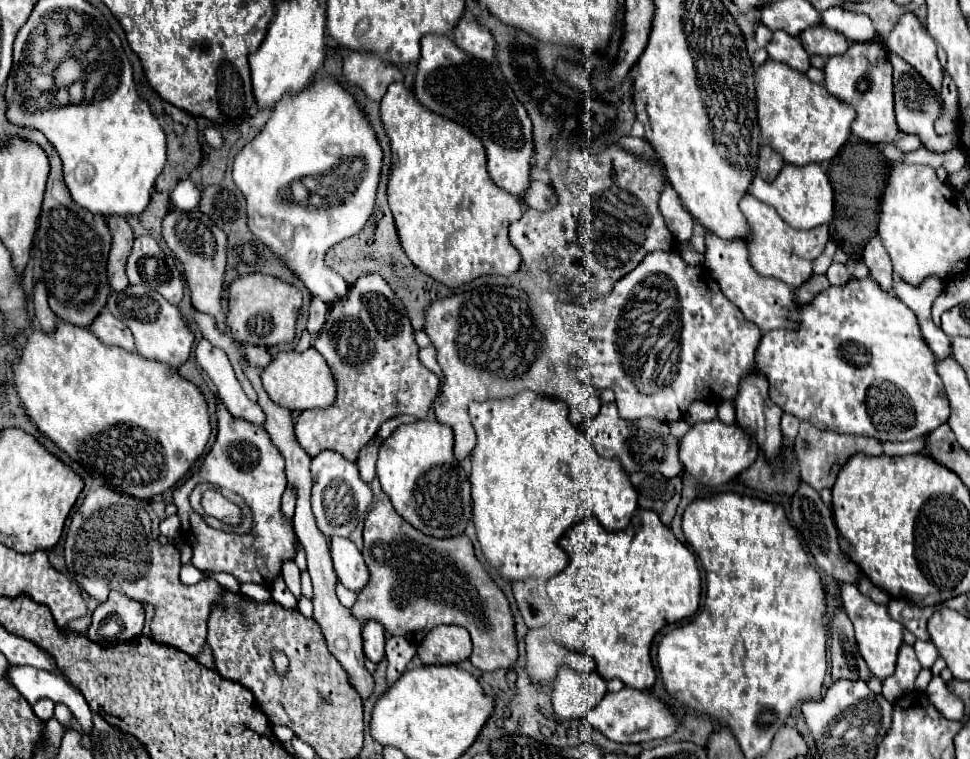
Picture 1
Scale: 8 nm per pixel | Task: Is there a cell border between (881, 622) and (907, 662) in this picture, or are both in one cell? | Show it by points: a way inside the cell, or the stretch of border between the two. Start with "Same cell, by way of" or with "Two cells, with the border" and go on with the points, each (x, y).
Two cells, with the border (883, 681), (885, 680), (885, 678), (888, 678), (889, 676), (893, 675), (893, 672), (896, 668), (896, 661), (898, 658), (900, 647), (904, 643)

